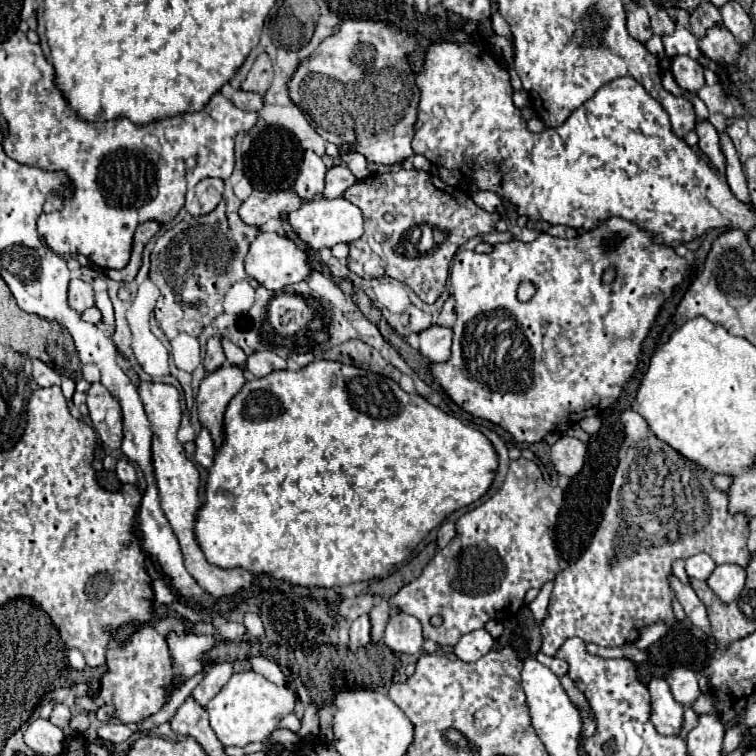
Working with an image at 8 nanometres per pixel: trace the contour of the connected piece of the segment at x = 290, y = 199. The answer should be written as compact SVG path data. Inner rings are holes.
M283 189L275 195L271 191L253 191L251 197L247 197L239 209L239 215L245 223L263 227L273 217L285 217L289 211L295 211L305 201L293 191Z

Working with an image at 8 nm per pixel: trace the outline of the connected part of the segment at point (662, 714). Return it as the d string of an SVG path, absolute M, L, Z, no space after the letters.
M665 679L648 684L651 693L651 721L661 735L679 735L683 727L683 707L673 699Z

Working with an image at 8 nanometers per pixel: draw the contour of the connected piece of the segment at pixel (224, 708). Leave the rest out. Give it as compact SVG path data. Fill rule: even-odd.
M255 671L233 673L227 685L209 701L209 725L223 745L245 747L253 741L263 741L295 707L295 695L289 687L277 687Z

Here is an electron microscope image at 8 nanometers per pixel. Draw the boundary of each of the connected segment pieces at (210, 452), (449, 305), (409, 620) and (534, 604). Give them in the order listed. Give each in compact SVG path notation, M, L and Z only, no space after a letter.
M201 431L199 433L199 437L197 437L197 451L195 451L195 461L201 465L201 467L205 467L205 469L209 469L211 465L213 465L213 457L215 457L215 445L213 445L213 439L211 439L211 435L209 435L209 431Z
M451 295L445 301L445 305L443 305L443 309L437 317L437 323L443 325L443 327L451 327L455 323L455 299Z
M405 613L393 615L387 623L383 641L395 653L407 653L407 655L419 653L423 645L419 619L415 619L413 615L405 615Z
M547 581L543 587L541 587L541 591L539 591L539 595L529 603L529 609L533 611L533 615L537 617L537 621L541 623L541 619L545 619L545 615L547 615L547 607L549 607L549 595L551 595L551 589L553 589L553 581Z

